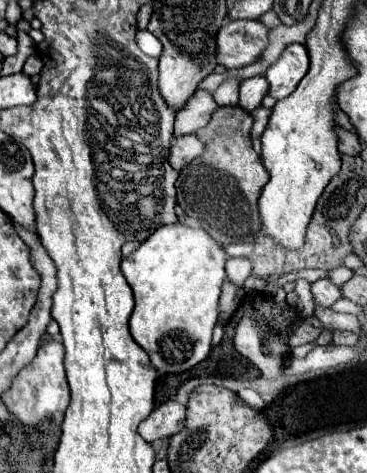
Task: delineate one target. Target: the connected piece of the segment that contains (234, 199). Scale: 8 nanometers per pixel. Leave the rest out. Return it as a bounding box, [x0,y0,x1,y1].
[177,107,269,245]

